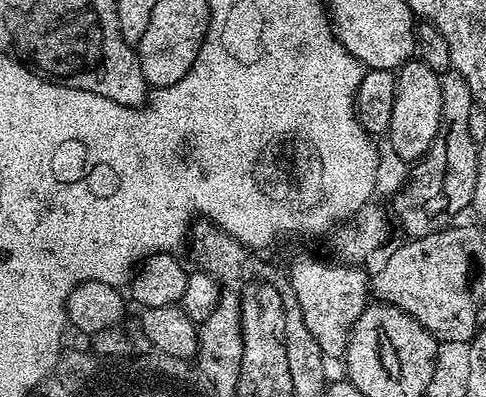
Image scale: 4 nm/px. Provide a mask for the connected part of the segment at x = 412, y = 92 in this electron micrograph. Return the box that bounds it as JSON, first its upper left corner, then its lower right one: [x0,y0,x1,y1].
[387,59,443,163]

